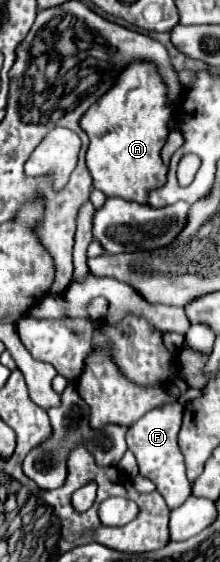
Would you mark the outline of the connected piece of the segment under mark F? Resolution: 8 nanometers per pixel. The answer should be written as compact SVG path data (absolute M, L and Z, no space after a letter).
M142 416L128 430L128 450L136 456L140 474L150 478L170 508L178 508L190 496L190 482L184 472L184 458L178 446L182 416Z

